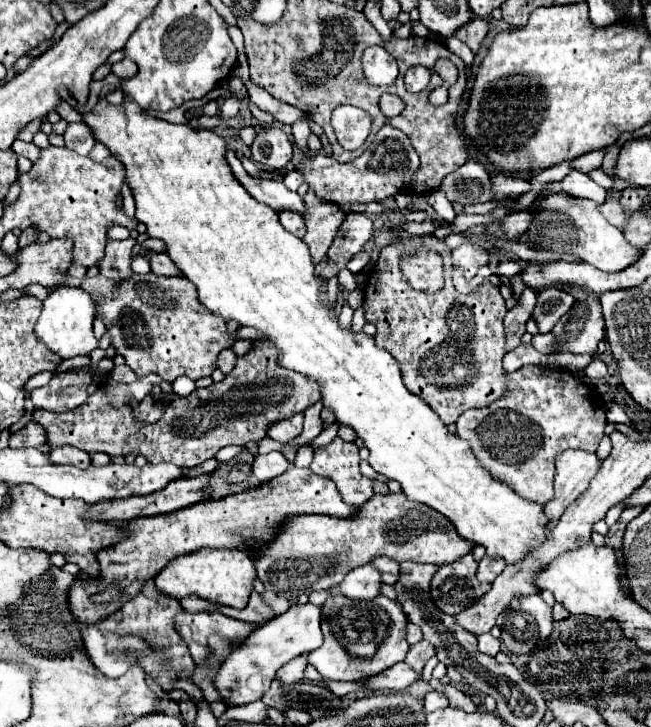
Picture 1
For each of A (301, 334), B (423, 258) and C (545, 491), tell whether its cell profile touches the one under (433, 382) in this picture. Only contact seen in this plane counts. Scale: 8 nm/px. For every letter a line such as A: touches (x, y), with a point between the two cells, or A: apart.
A: touches (406, 386)
B: touches (409, 282)
C: touches (490, 403)

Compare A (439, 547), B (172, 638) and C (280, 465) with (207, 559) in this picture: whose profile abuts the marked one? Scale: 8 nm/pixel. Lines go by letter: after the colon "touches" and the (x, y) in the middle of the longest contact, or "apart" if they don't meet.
A: touches (255, 569)
B: touches (163, 592)
C: apart

